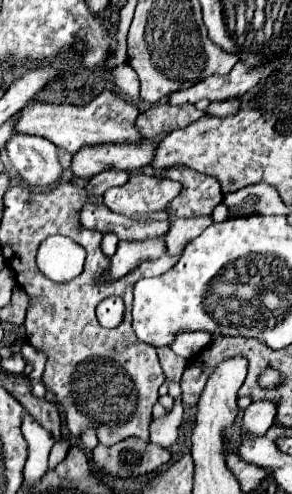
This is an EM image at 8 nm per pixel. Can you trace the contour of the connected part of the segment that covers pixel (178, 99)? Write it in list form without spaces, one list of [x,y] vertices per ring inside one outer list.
[[[237,63],[233,71],[225,77],[207,77],[205,81],[167,95],[169,105],[185,105],[191,103],[195,105],[201,99],[209,101],[227,101],[227,99],[239,99],[243,97],[249,89],[253,89],[259,79],[269,73],[271,65],[265,65],[265,69],[245,69],[243,63]]]

